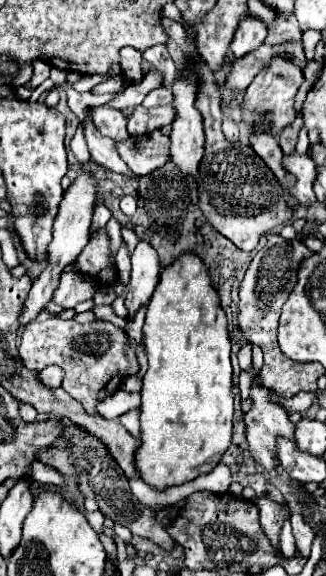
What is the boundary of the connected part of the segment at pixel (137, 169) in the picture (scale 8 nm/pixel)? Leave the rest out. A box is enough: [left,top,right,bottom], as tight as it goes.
[116,131,170,175]

